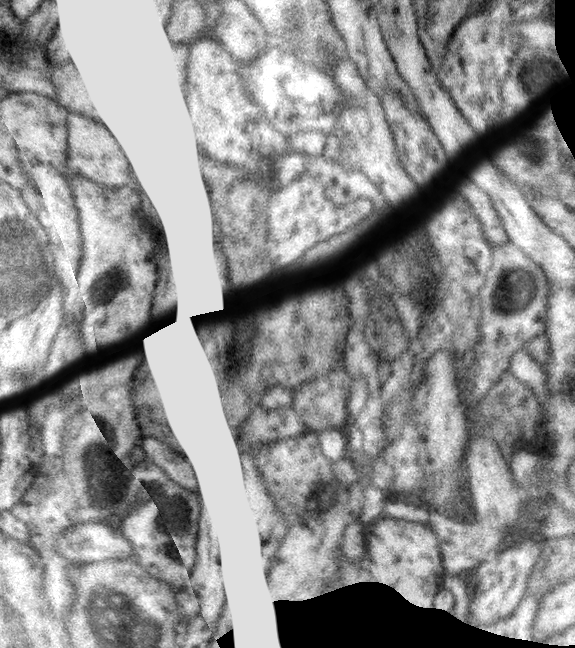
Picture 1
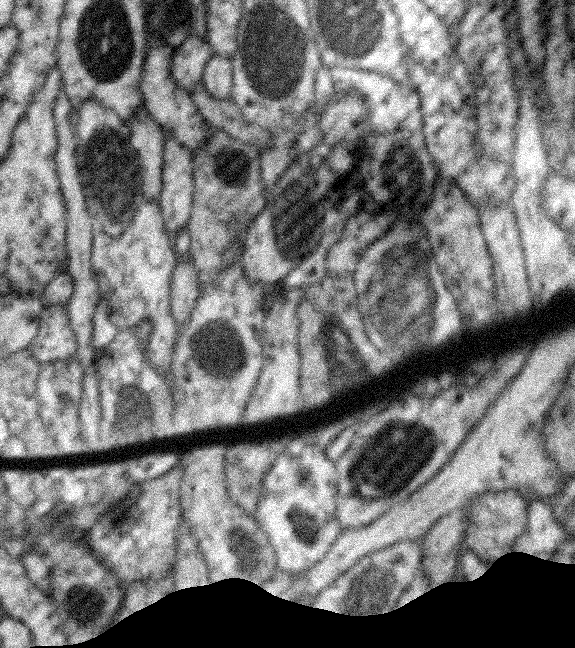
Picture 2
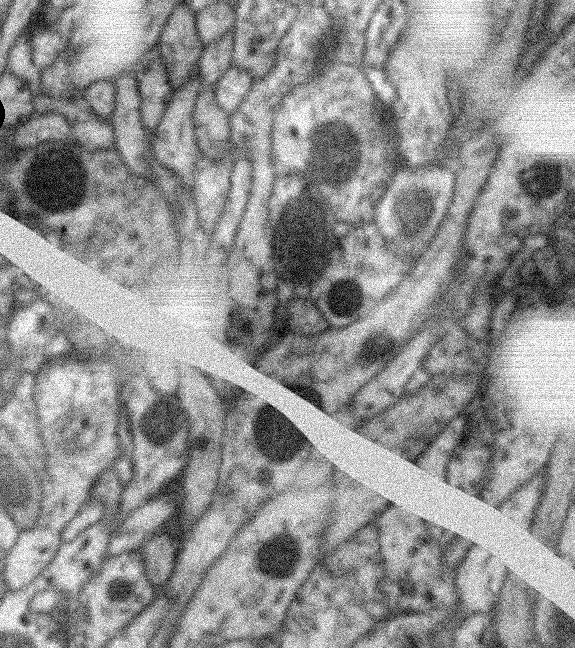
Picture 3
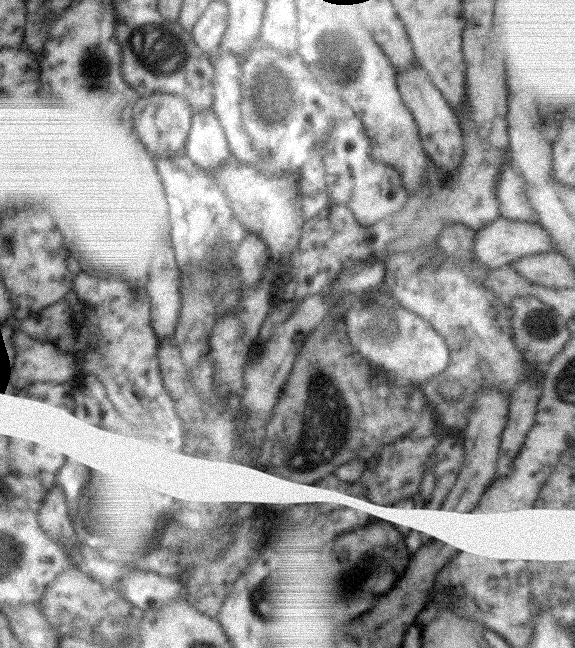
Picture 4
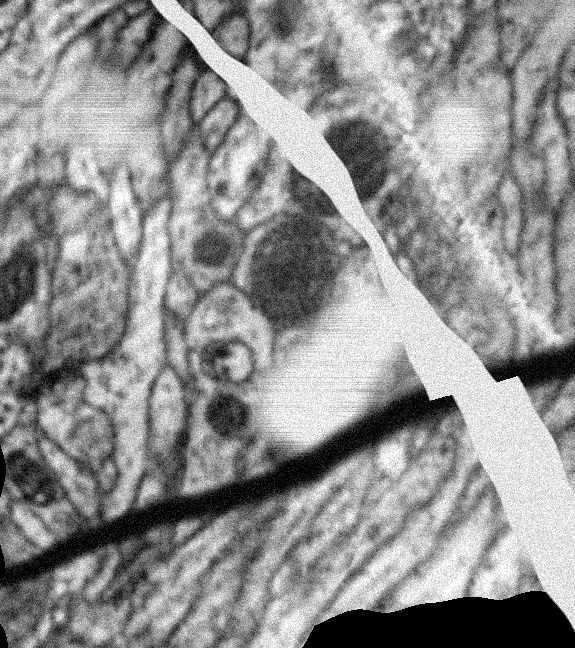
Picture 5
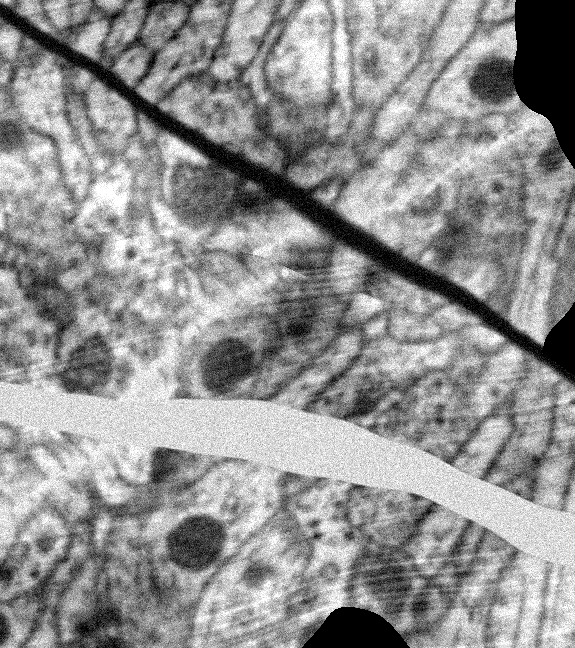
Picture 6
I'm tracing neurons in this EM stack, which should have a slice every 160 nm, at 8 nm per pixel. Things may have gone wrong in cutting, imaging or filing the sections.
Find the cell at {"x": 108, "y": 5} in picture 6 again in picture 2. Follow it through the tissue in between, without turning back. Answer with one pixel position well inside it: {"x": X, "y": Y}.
{"x": 225, "y": 8}

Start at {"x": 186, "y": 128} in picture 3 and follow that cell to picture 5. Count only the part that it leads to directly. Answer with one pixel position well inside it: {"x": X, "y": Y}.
{"x": 120, "y": 383}

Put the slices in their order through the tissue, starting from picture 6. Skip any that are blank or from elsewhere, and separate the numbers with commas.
6, 3, 5, 2, 4, 1

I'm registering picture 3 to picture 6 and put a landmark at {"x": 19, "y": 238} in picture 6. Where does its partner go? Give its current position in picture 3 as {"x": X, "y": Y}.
{"x": 75, "y": 316}

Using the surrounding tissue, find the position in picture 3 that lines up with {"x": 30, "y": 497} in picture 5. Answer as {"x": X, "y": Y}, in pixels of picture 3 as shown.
{"x": 7, "y": 509}

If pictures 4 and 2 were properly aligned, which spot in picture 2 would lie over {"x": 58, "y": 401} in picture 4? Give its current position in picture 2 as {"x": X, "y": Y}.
{"x": 73, "y": 371}

